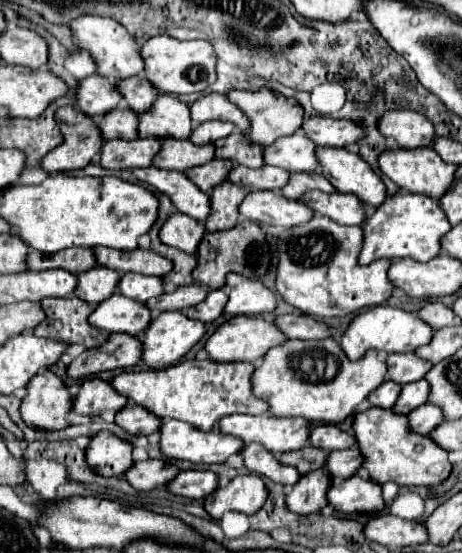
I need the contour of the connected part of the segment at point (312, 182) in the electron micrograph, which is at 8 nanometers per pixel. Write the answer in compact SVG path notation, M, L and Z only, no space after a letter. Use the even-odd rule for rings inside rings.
M293 173L293 179L289 179L289 183L281 189L281 193L287 199L301 199L307 191L323 191L323 193L333 193L335 187L321 175L313 175L313 173Z

